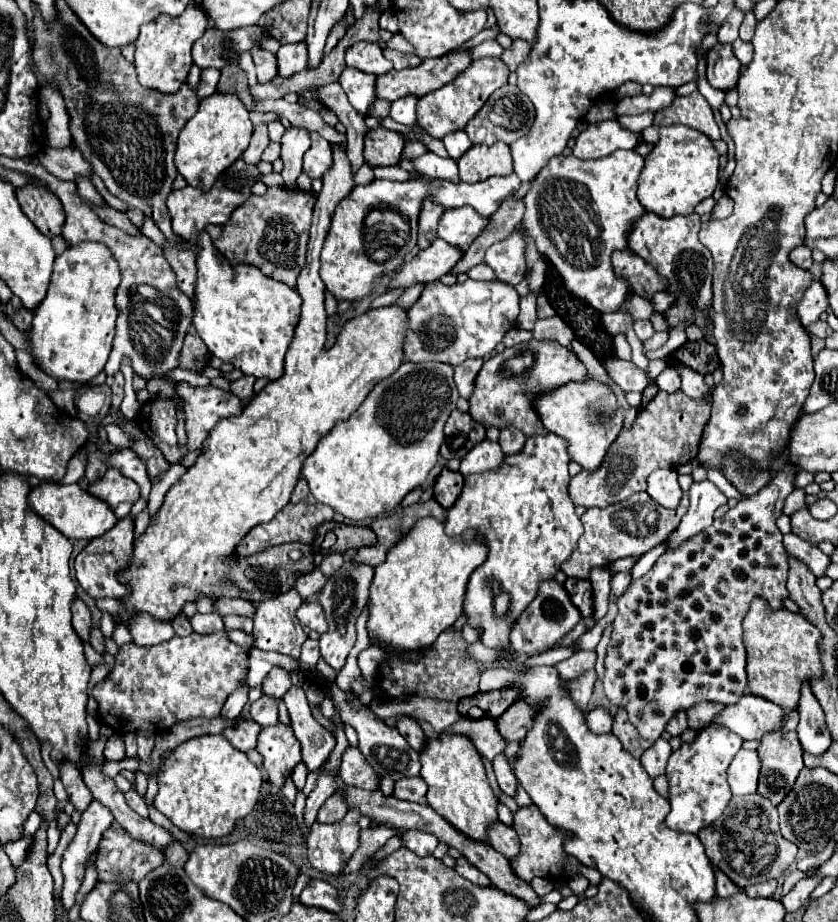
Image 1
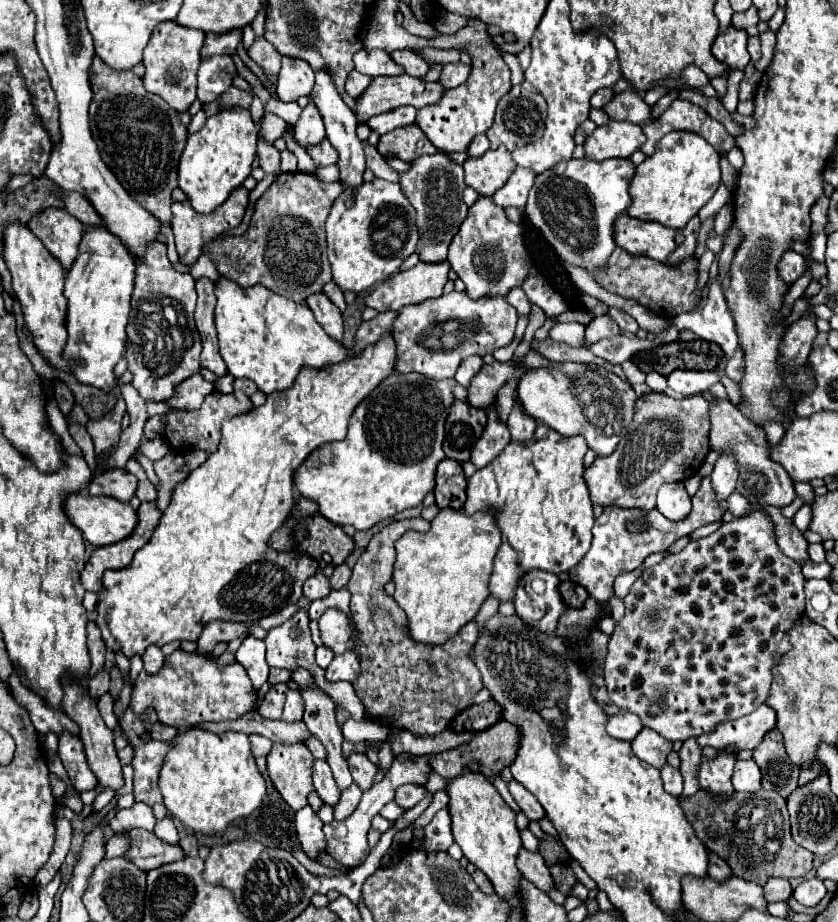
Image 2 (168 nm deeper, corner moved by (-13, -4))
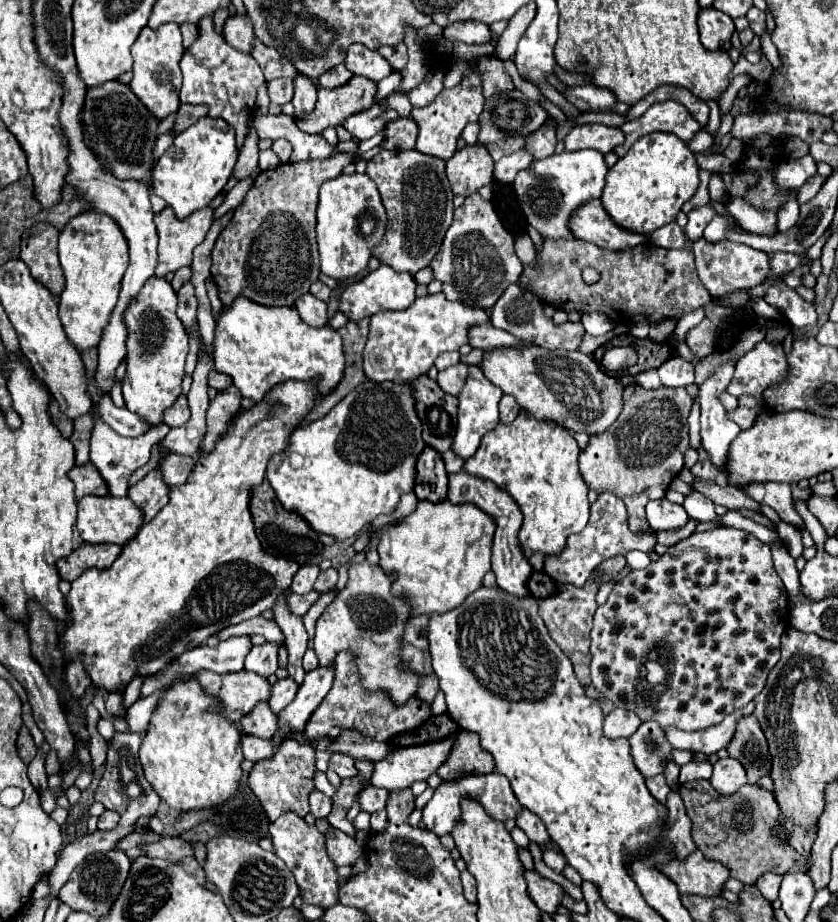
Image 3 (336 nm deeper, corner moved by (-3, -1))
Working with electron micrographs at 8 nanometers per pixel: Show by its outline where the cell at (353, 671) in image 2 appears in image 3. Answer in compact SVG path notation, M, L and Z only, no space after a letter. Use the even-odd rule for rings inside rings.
M334 664L310 670L306 674L304 684L300 686L294 702L288 704L278 714L278 726L284 728L286 732L296 732L296 730L300 732L300 730L304 730L310 714L318 708L322 698L332 688L332 680L334 680Z

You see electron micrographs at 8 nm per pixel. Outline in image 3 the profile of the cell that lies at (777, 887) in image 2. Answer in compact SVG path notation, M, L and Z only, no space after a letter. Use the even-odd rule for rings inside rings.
M762 874L762 876L756 880L756 888L760 890L760 894L762 894L768 902L774 902L774 900L778 900L780 882L782 882L782 876L776 876L776 874Z

